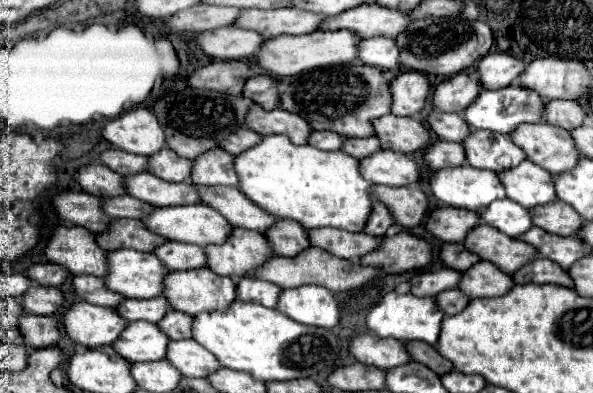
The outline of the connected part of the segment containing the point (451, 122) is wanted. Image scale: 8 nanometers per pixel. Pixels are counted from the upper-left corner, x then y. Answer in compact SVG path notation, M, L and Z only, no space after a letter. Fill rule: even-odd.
M430 112L426 118L426 126L440 138L448 142L462 142L464 136L470 132L468 124L464 124L462 116L446 114L446 112Z

